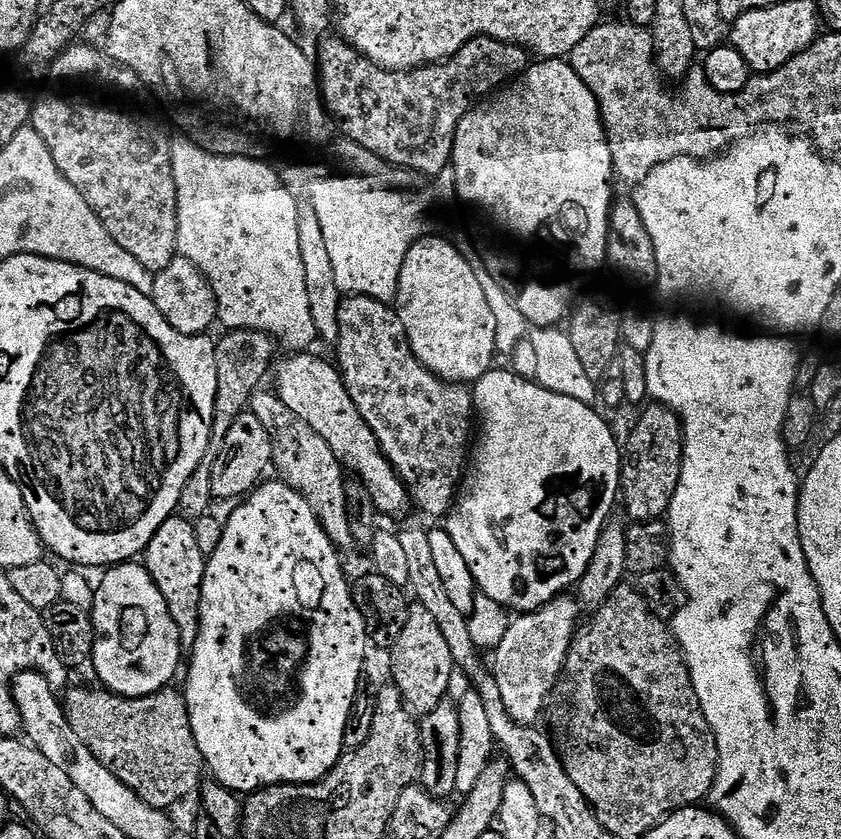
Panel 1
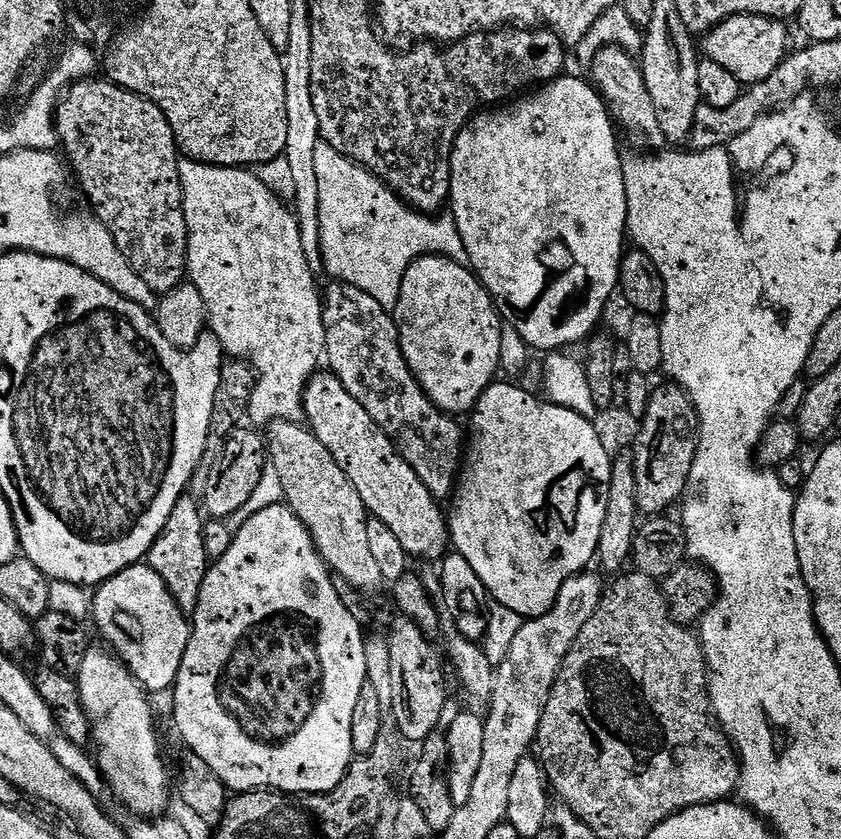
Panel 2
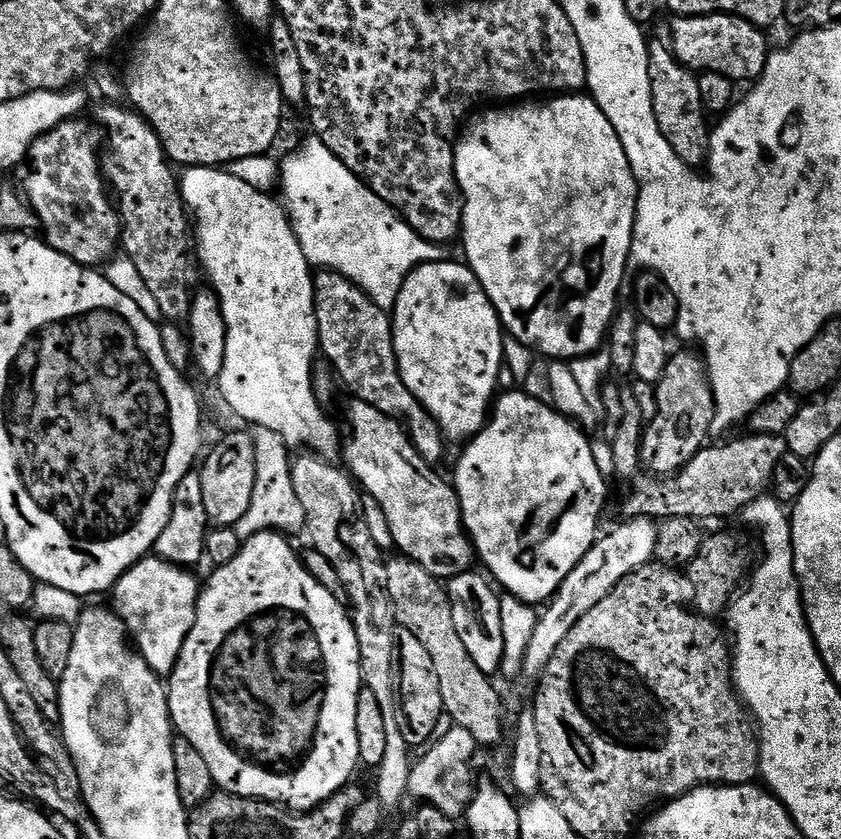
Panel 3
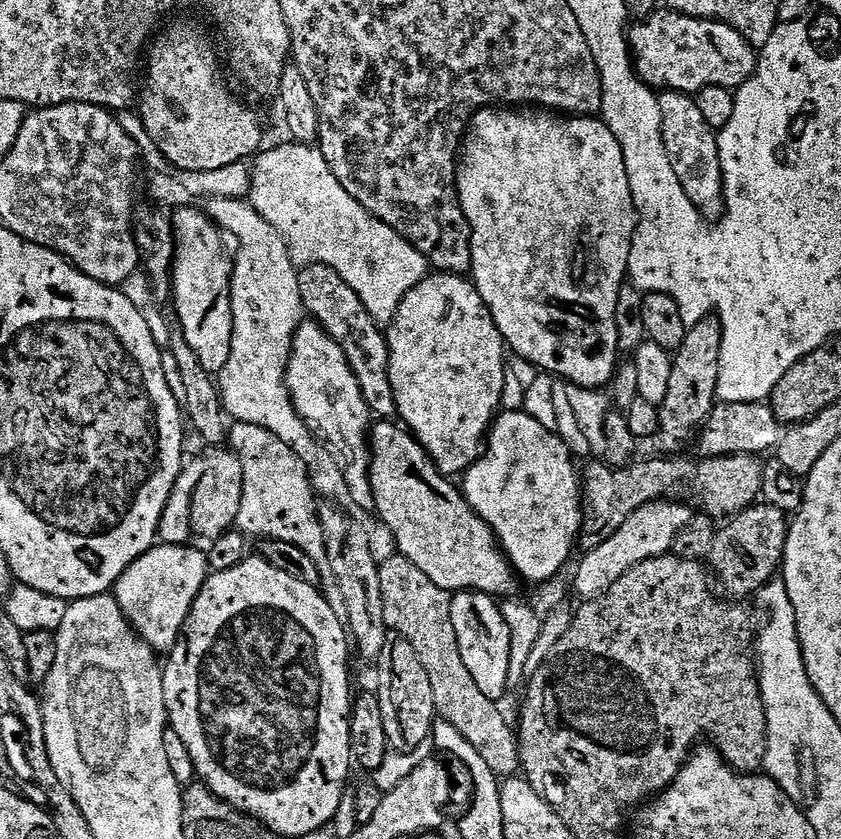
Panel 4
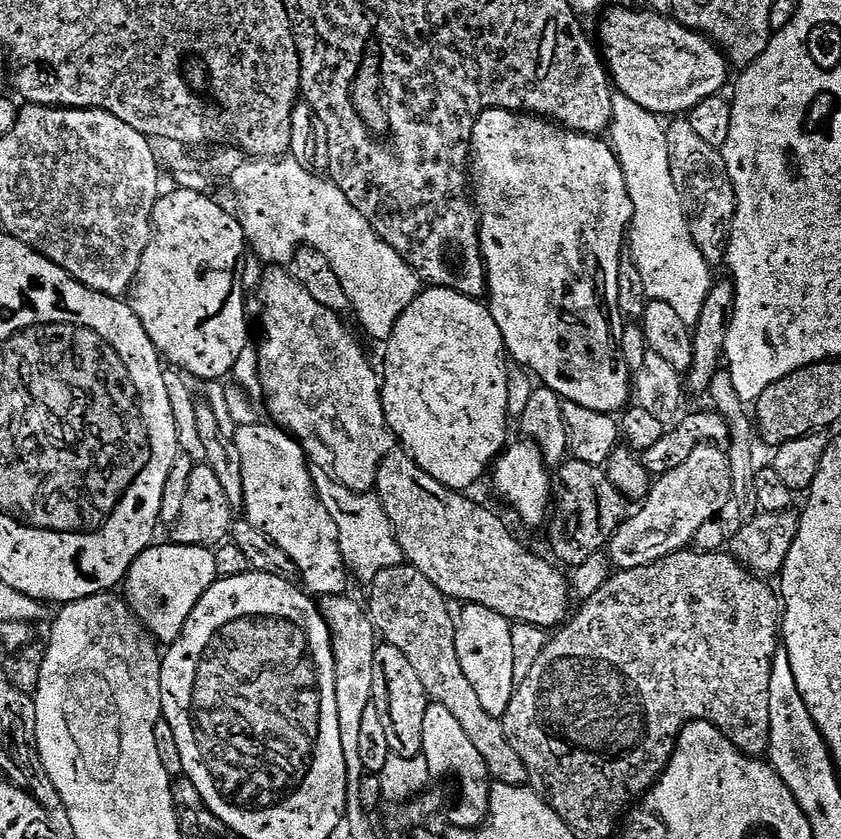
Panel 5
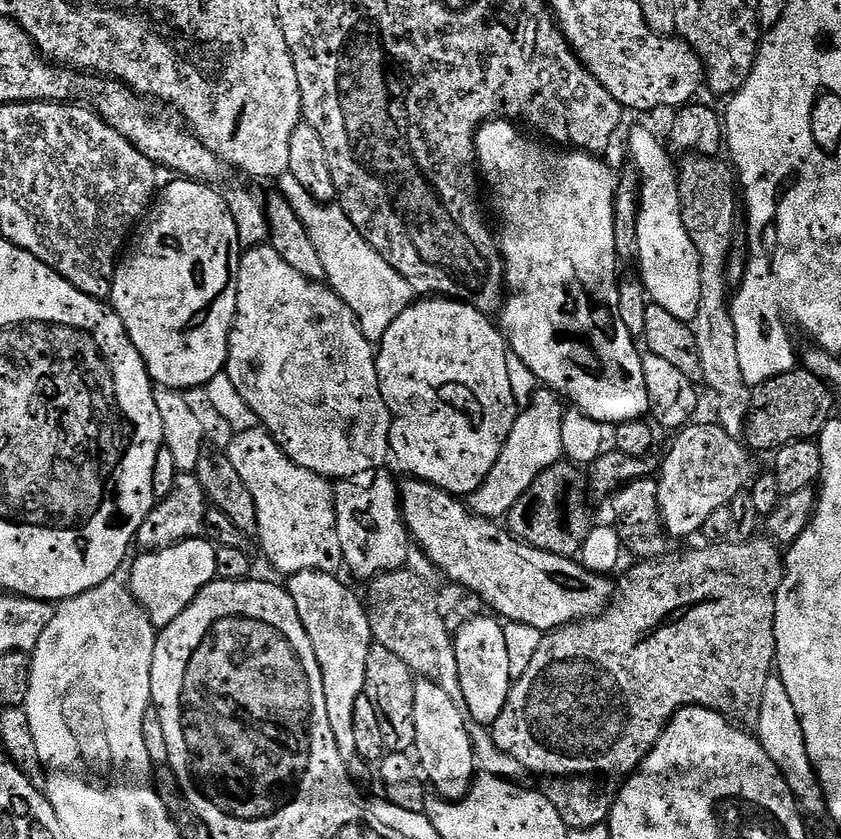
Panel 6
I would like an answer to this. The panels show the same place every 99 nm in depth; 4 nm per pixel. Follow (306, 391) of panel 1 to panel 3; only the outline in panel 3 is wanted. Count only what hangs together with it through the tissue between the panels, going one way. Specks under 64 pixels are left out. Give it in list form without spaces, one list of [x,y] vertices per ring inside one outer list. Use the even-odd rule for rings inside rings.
[[[353,399],[351,403],[344,416],[344,428],[342,424],[342,460],[345,460],[343,463],[357,485],[372,496],[378,506],[382,506],[382,514],[386,514],[390,534],[394,534],[396,548],[409,560],[418,561],[422,570],[441,582],[447,582],[453,576],[461,576],[469,571],[474,564],[474,549],[464,530],[464,519],[460,513],[460,500],[456,496],[455,487],[449,481],[447,484],[420,457],[397,421],[361,400]]]

